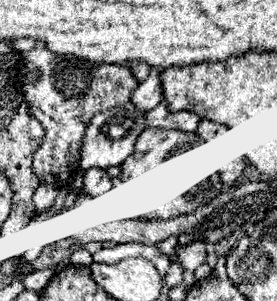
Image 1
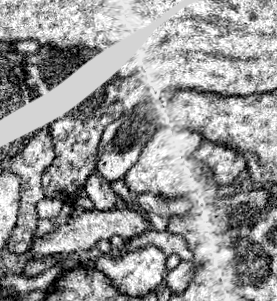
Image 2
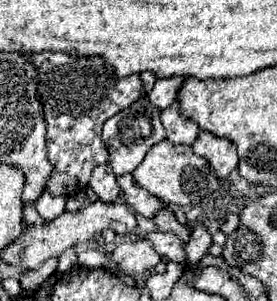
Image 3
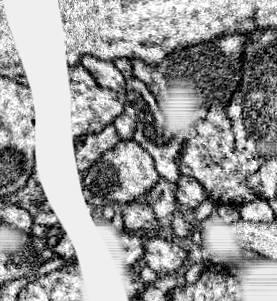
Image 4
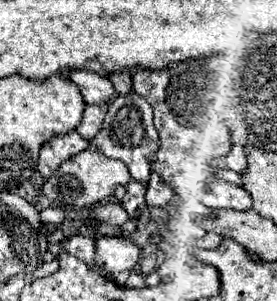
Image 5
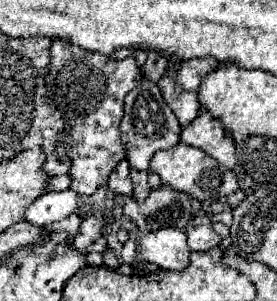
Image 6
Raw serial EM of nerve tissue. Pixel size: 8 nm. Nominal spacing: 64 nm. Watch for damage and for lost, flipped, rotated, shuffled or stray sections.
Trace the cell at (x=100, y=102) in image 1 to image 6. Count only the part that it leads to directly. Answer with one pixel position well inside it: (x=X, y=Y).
(x=88, y=89)

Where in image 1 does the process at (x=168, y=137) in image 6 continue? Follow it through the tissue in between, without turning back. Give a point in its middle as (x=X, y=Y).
(x=109, y=142)

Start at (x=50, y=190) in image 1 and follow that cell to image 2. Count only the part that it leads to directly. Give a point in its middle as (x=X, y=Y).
(x=47, y=208)

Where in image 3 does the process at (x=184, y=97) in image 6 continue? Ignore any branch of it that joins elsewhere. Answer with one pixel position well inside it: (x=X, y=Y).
(x=178, y=131)

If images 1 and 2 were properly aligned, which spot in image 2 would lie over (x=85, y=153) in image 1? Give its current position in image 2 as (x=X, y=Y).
(x=88, y=169)

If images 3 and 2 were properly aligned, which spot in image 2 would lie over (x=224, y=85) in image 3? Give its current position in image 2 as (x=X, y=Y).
(x=233, y=101)

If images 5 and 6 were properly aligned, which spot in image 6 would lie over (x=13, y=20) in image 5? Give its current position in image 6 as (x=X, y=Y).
(x=261, y=13)

